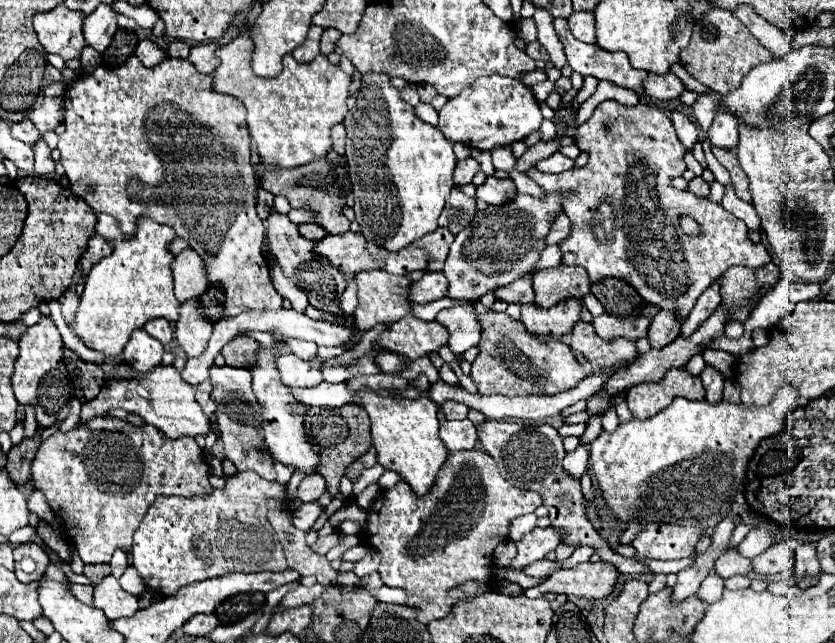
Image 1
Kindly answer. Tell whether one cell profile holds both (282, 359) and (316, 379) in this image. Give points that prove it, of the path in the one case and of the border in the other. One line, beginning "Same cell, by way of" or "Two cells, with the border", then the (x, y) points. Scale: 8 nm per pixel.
Same cell, by way of (311, 377)

